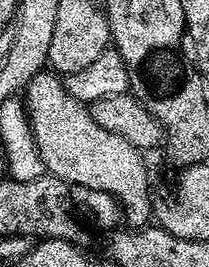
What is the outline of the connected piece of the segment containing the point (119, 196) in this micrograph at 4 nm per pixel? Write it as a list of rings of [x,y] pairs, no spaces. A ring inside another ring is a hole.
[[[44,70],[38,72],[33,79],[27,83],[25,89],[25,103],[28,118],[31,120],[33,138],[36,140],[38,154],[46,168],[46,171],[57,178],[61,178],[66,184],[85,186],[91,190],[111,193],[119,201],[124,219],[128,220],[130,227],[144,227],[153,214],[153,195],[149,192],[149,172],[142,158],[144,156],[140,149],[120,135],[111,136],[79,136],[83,128],[95,128],[99,132],[99,126],[93,118],[90,107],[82,104],[69,90],[65,90],[62,79],[54,71]]]

